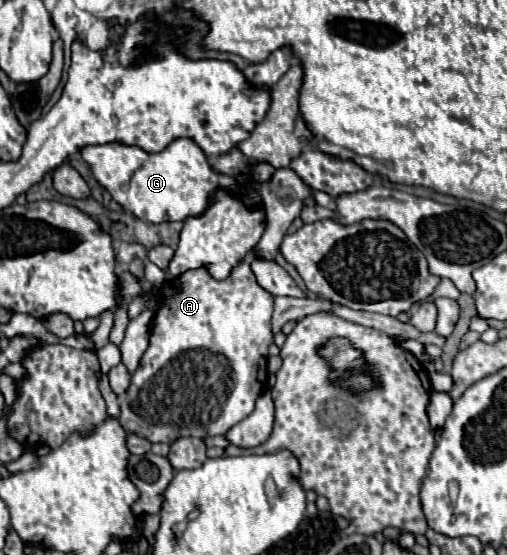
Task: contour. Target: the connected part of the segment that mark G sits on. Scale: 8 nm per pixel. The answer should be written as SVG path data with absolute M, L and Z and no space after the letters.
M176 139L160 153L146 153L136 145L124 143L86 145L78 153L90 165L94 179L112 195L112 199L140 221L164 223L184 221L190 215L200 215L208 207L210 193L220 187L230 189L232 193L242 193L248 205L262 205L260 195L240 189L228 175L214 173L206 155L192 139Z

